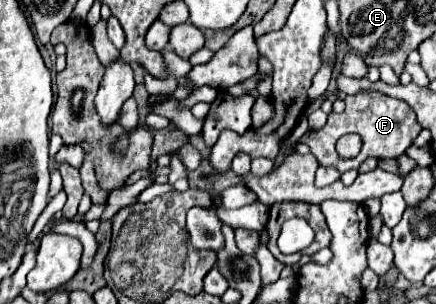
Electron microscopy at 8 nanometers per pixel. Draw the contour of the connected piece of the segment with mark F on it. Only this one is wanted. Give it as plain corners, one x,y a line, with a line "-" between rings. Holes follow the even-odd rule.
368,91
368,93
356,93
346,97
346,109
342,113
330,113
328,123
320,131
306,131
298,143
306,143
310,147
310,153
318,159
322,167
336,167
340,173
348,169
358,169
360,163
368,157
376,159
396,159
400,157
412,141
420,133
420,125
416,123
414,111
400,99
392,99
384,93
-
346,131
356,131
362,137
362,151
354,159
342,159
336,153
336,141
346,135

